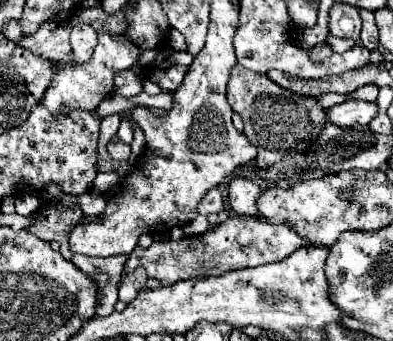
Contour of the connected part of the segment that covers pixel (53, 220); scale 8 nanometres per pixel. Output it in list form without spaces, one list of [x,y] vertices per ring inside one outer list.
[[[50,206],[46,218],[34,222],[34,224],[30,226],[30,232],[36,234],[38,238],[46,240],[46,242],[58,240],[58,242],[62,244],[62,246],[60,246],[62,256],[72,258],[72,250],[68,248],[66,234],[76,226],[76,222],[78,222],[80,218],[82,218],[82,210],[80,210],[80,206],[76,206],[76,208]]]

